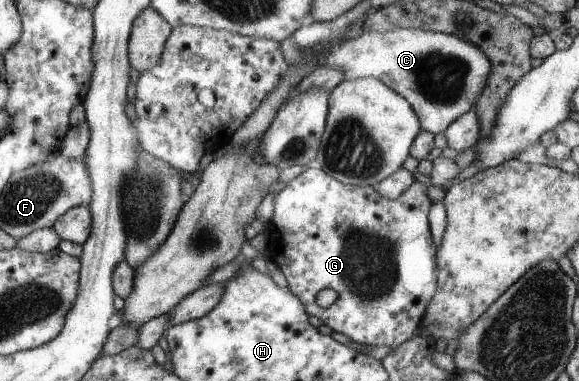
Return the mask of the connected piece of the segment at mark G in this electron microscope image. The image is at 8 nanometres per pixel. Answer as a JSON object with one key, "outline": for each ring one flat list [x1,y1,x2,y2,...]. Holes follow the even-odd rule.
{"outline":[[307,169,296,178,293,178,283,187,281,192,275,197,272,215,268,222,269,235,269,258,279,267,283,273,287,286,291,294,297,297,301,304,305,307,305,312,308,316,319,318,322,324,331,328,332,331,341,332,347,336,353,343,360,343,366,346,389,346,396,347,402,342,409,340,416,332,416,328,421,320,421,315,424,313,426,304,433,296,436,289,436,264,435,264,435,246,431,242,431,234,429,233,429,224,427,223,427,210,431,201,427,198,426,188,429,185,422,184,418,181,413,181,413,184,400,194,396,199,383,198,374,188,358,187,353,185,344,185,332,179,331,176,325,174,323,169],[323,288,332,288,336,293,335,301,328,308,321,308,315,303,315,294]]}

